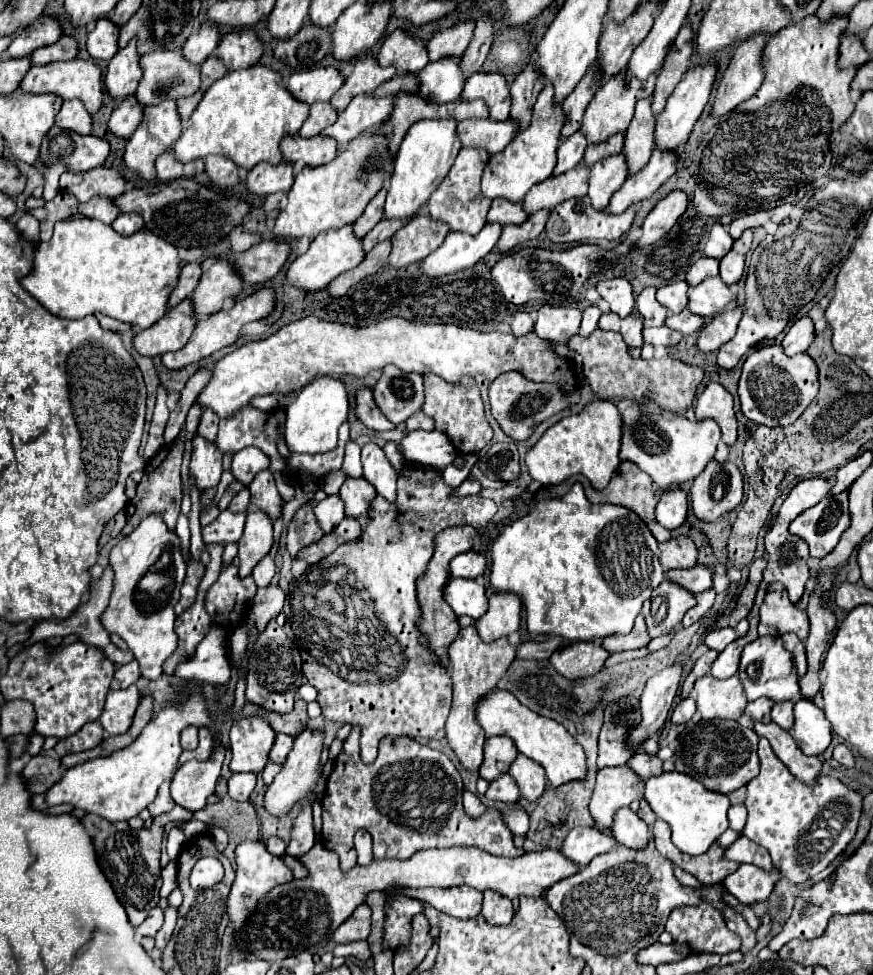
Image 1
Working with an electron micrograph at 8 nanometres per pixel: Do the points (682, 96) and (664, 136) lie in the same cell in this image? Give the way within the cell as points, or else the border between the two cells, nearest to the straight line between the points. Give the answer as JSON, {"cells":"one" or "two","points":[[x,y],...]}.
{"cells":"one","points":[[667,115]]}

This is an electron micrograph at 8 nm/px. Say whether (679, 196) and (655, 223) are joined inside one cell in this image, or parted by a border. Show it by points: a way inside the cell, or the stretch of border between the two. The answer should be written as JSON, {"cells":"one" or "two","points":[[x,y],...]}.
{"cells":"one","points":[[668,209]]}

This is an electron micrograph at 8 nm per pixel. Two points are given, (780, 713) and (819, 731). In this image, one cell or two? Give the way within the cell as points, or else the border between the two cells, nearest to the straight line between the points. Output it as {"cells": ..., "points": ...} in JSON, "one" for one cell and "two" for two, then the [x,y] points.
{"cells":"two","points":[[790,732],[791,729],[793,729],[793,725],[795,724],[795,701]]}

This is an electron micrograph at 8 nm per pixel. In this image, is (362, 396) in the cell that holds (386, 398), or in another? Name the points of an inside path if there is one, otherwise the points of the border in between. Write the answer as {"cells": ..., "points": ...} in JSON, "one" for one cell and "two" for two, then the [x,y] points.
{"cells":"two","points":[[372,389],[375,401],[377,402],[379,409],[381,409],[383,415],[385,415],[385,417],[389,419],[391,423],[394,423],[396,426]]}

